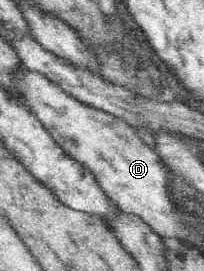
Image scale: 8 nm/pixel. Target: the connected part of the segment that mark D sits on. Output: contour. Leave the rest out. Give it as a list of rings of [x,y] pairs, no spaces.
[[[25,71],[22,88],[25,89],[28,105],[49,129],[50,136],[70,157],[94,171],[106,192],[118,202],[123,212],[142,216],[152,226],[152,230],[165,239],[183,237],[185,229],[172,213],[165,194],[166,166],[162,164],[157,150],[144,144],[138,137],[136,128],[84,104],[36,71]]]

